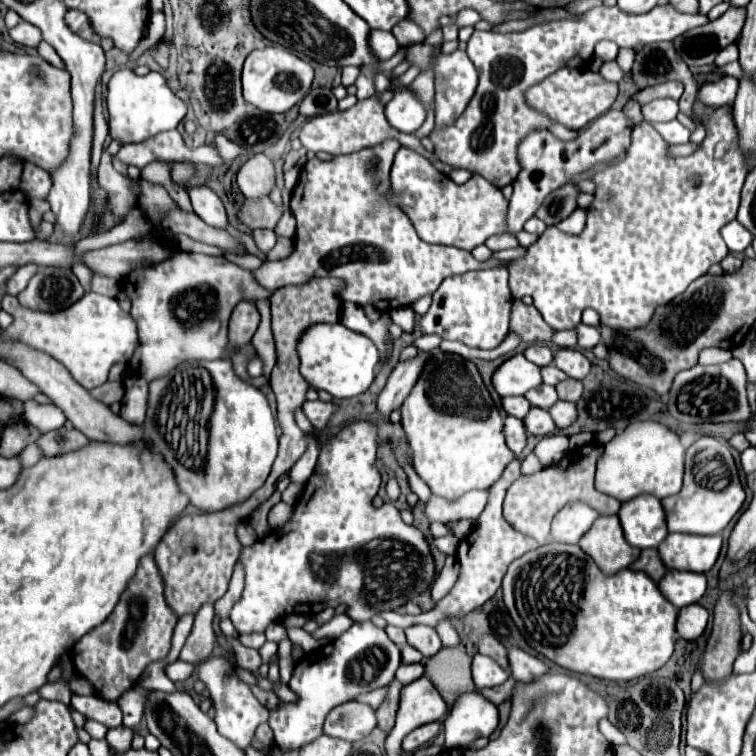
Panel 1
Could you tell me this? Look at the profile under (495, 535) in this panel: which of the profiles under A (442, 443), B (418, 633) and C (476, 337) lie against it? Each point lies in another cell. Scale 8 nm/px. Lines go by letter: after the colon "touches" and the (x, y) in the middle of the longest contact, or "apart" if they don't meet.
A: touches (501, 474)
B: touches (420, 623)
C: apart

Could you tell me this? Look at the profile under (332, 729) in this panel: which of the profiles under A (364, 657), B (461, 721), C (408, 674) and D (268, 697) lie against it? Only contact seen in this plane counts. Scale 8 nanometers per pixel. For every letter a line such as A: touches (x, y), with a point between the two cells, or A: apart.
A: touches (331, 710)
B: apart
C: apart
D: apart

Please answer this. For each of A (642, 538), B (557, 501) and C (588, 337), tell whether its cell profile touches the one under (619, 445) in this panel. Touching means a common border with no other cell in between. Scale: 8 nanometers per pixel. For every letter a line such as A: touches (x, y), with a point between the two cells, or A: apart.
A: touches (641, 494)
B: touches (594, 480)
C: apart

